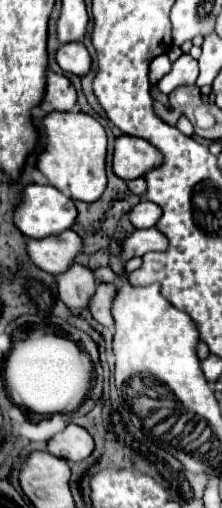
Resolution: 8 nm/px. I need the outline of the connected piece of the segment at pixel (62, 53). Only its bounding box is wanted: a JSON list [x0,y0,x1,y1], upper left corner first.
[55,41,91,75]

